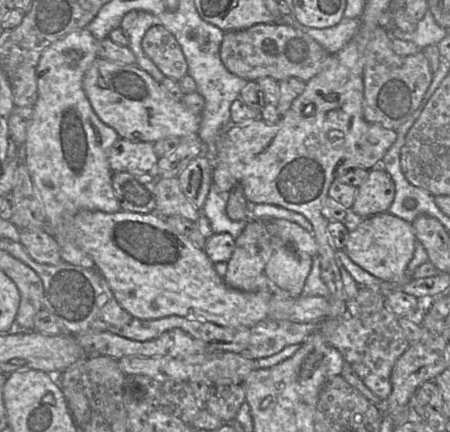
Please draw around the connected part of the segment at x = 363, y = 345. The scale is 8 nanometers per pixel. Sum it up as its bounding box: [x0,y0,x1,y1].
[327,308,410,400]

